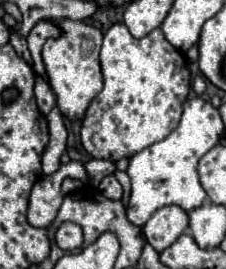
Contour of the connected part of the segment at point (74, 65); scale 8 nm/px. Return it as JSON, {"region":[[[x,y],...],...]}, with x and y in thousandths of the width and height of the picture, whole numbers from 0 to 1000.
{"region":[[[265,71],[239,78],[265,100],[265,138],[212,145],[186,182],[186,219],[204,242],[212,301],[230,338],[248,346],[248,383],[274,428],[301,442],[363,442],[398,375],[451,338],[451,264],[442,264],[442,167],[451,115],[416,93],[381,93],[372,78]]]}

